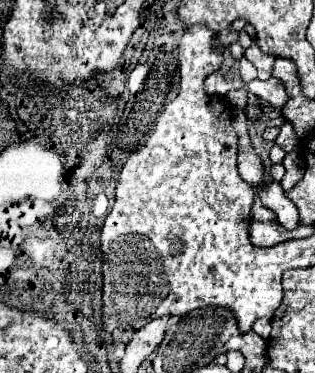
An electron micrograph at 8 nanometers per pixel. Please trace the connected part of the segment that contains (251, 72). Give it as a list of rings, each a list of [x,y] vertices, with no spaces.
[[[245,56],[239,60],[239,64],[240,77],[244,82],[249,82],[257,78],[257,70],[253,64],[245,58]]]

